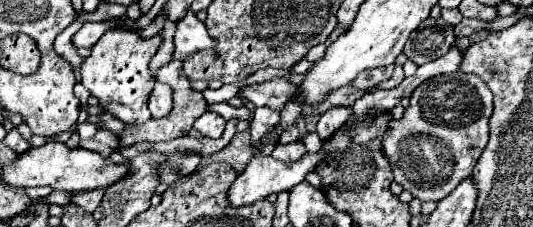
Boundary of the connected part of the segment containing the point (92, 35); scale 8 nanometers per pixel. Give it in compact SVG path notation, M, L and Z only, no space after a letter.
M115 20L111 22L85 22L79 32L73 36L73 44L77 48L93 48L93 44L105 34L105 30L113 28Z

